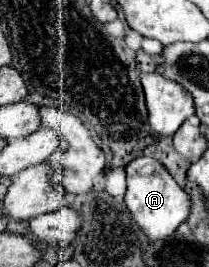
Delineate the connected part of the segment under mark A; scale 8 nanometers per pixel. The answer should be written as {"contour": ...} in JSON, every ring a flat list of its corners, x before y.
{"contour":[[137,158,125,168,127,172,127,194,125,206,131,212,133,220,141,228,141,232,151,240,163,240,171,236,181,222,189,216,189,196,183,188,173,180,173,176,153,158]]}

